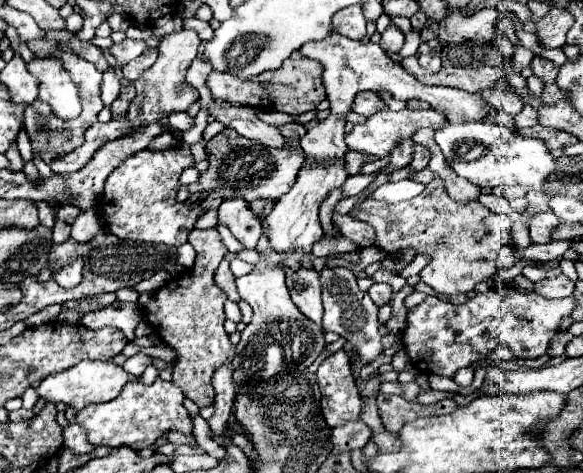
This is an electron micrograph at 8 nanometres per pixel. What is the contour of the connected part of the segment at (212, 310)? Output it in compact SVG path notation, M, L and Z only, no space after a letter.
M193 229L189 233L188 242L197 251L195 267L171 279L165 287L159 289L145 307L145 317L151 329L161 337L161 341L177 353L172 368L173 383L183 389L185 397L189 397L199 409L203 409L209 407L215 397L211 385L213 371L217 369L217 365L223 365L235 357L235 345L231 345L229 335L223 329L223 303L227 295L213 281L213 273L225 257L227 247L223 245L215 229Z

